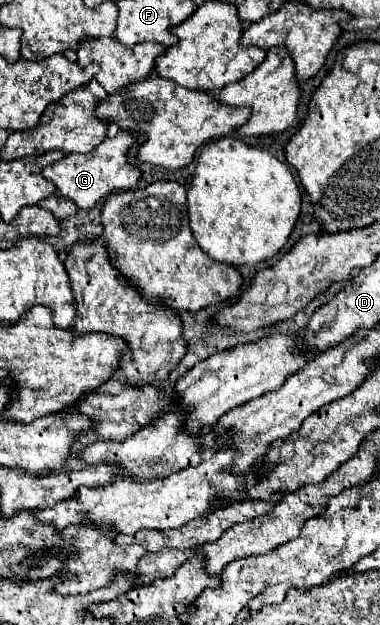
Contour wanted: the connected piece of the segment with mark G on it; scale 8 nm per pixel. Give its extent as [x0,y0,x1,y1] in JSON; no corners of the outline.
[42,132,142,210]

